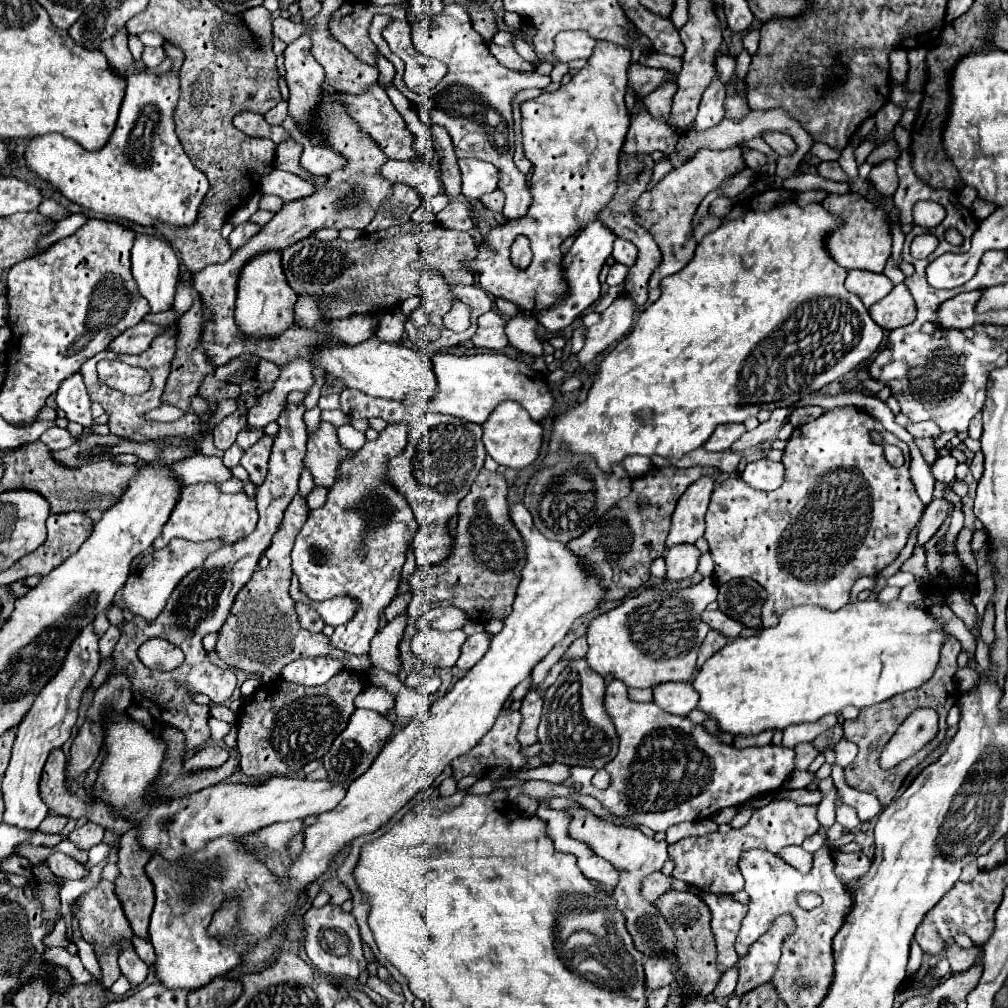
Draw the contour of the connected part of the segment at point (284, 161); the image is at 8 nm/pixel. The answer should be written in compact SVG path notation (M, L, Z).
M285 140L277 146L277 160L275 160L275 168L279 170L285 170L285 172L291 172L291 174L297 174L299 178L303 180L309 180L317 186L325 186L327 178L325 176L311 176L307 170L301 168L299 164L299 154L303 152L303 146L297 144L295 140Z

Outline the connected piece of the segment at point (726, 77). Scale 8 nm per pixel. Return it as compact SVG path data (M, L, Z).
M717 56L715 68L717 68L721 80L725 84L729 84L729 80L733 78L733 72L735 72L735 58L733 56Z

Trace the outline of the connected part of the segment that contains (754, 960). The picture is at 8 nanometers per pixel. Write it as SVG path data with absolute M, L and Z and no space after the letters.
M791 916L775 918L769 932L749 948L745 958L739 960L739 980L735 990L737 996L743 996L755 986L771 980L781 958L781 946L791 930L795 930L795 922L791 920Z

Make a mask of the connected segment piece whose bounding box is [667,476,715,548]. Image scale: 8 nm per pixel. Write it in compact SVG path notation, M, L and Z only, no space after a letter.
M707 476L691 484L679 498L671 518L671 532L667 536L667 548L677 544L695 544L705 532L705 512L715 482Z

